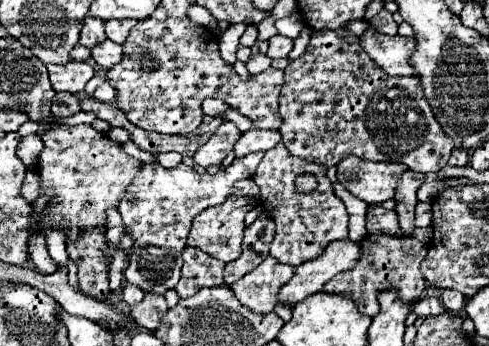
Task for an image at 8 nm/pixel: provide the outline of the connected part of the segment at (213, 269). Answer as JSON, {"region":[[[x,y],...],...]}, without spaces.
{"region":[[[187,247],[183,251],[183,267],[181,279],[175,285],[179,297],[191,297],[203,287],[213,287],[223,283],[223,267],[225,263],[209,257],[207,253]]]}

